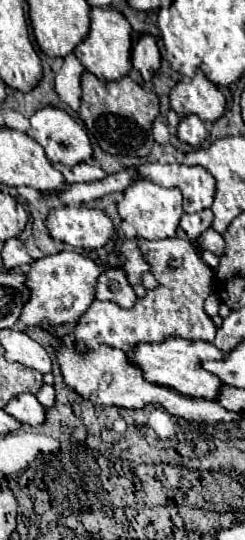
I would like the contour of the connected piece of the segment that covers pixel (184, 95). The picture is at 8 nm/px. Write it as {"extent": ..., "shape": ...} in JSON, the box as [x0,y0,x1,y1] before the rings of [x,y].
{"extent":[169,72,225,122],"shape":[[[197,72],[191,82],[179,82],[169,98],[171,108],[179,116],[195,114],[203,122],[215,122],[225,112],[225,96],[203,76],[203,72]]]}

